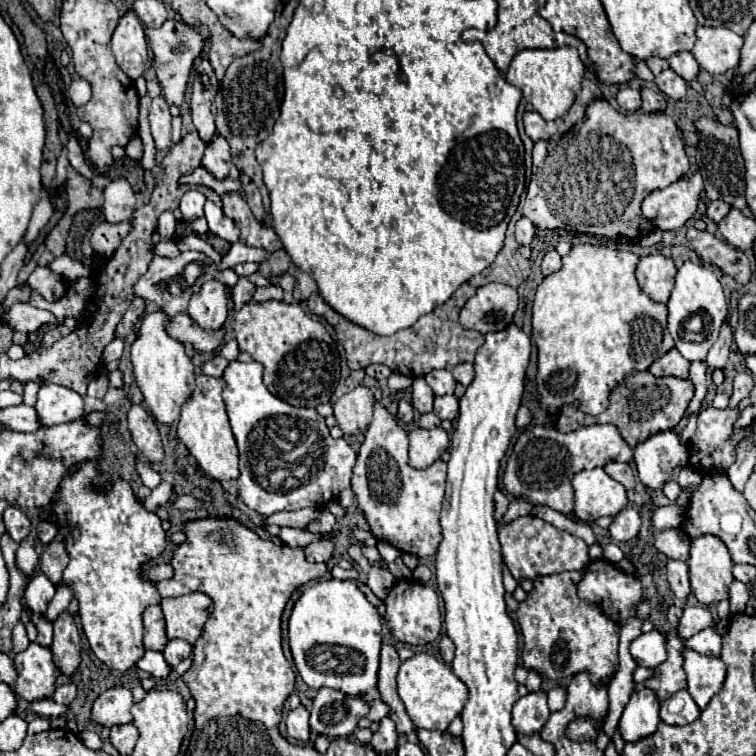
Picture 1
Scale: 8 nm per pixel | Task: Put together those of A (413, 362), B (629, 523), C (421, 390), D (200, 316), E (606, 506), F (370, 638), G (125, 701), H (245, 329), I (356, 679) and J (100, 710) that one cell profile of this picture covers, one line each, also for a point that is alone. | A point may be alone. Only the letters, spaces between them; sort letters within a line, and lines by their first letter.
A
B
C
D
E
F I
G J
H

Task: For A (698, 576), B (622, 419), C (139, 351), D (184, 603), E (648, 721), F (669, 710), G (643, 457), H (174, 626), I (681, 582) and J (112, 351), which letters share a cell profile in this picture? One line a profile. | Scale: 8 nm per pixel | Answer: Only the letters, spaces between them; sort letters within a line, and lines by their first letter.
A
B
C
D H
E
F
G
I
J

